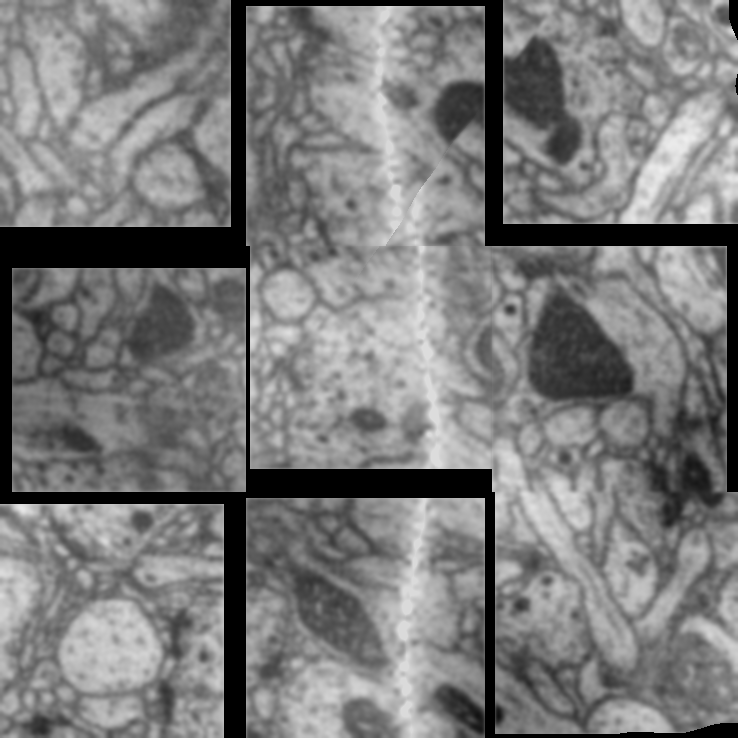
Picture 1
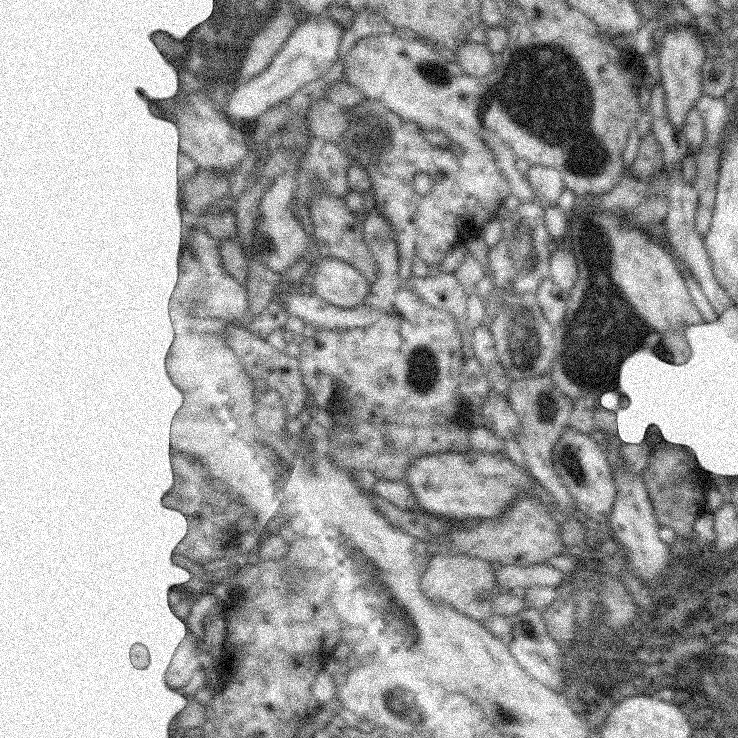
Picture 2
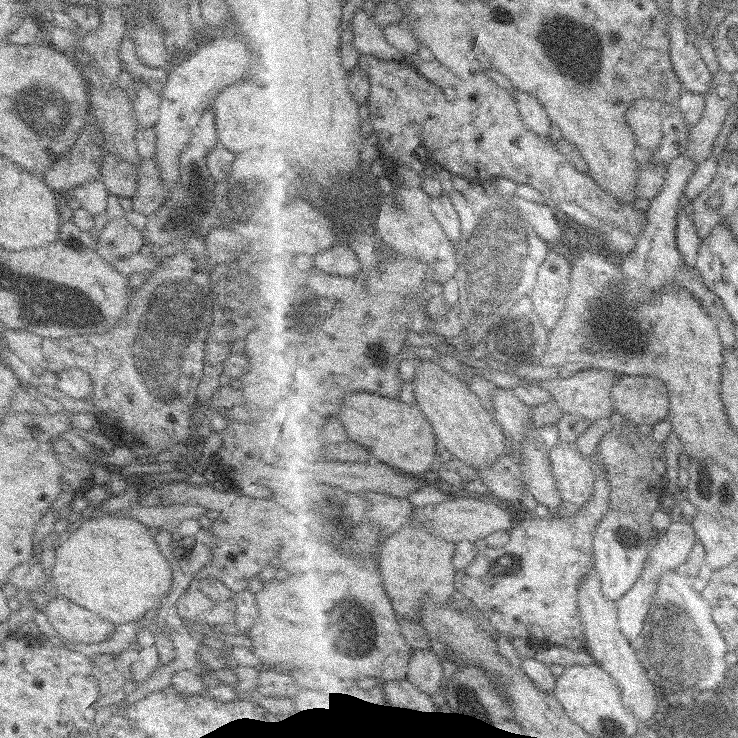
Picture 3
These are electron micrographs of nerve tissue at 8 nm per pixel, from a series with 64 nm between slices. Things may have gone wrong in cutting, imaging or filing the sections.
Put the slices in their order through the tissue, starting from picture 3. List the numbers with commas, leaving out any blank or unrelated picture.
3, 1, 2

